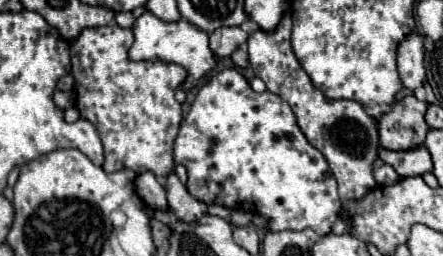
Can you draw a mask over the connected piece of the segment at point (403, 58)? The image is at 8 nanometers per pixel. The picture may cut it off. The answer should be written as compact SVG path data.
M411 31L399 43L397 67L405 87L417 89L425 81L425 47L423 47L423 35L419 31Z

